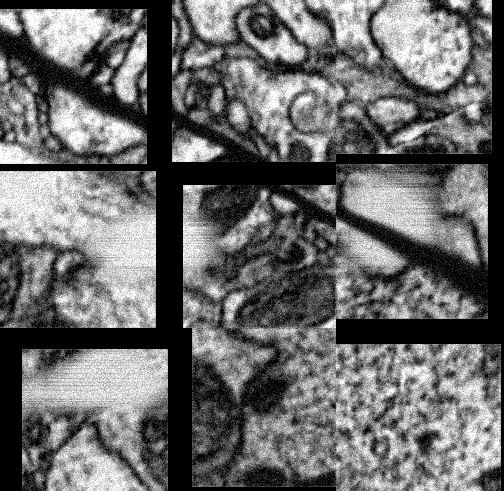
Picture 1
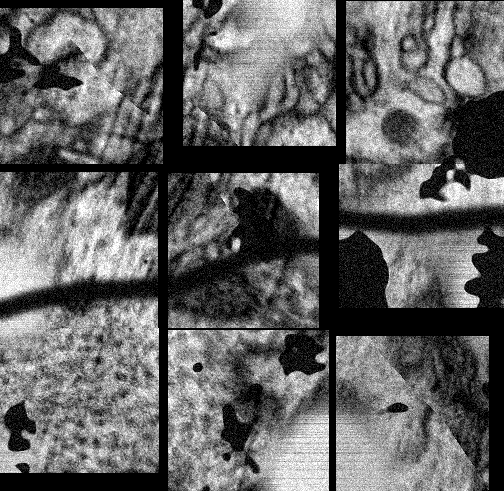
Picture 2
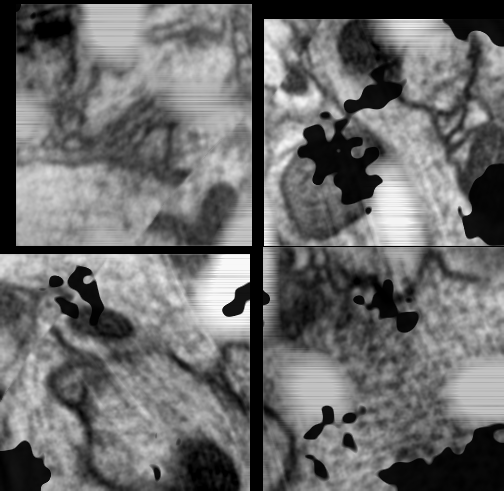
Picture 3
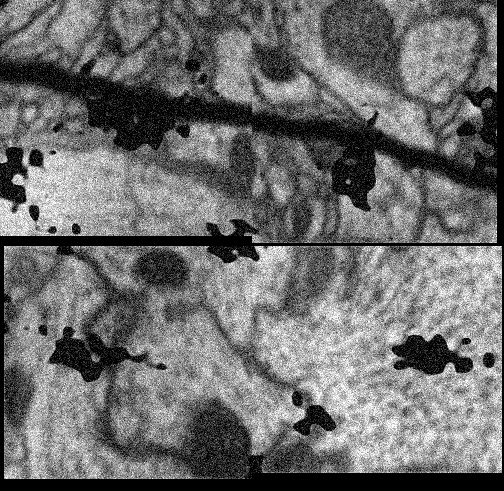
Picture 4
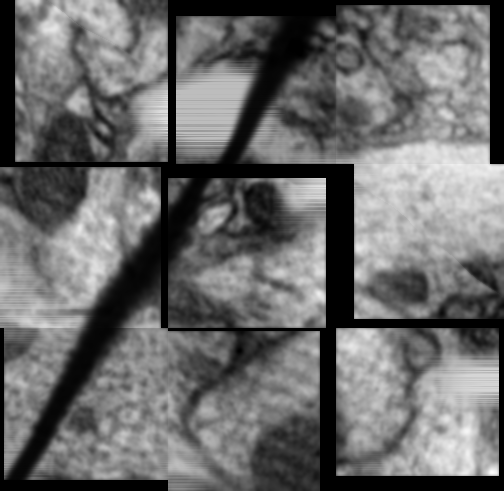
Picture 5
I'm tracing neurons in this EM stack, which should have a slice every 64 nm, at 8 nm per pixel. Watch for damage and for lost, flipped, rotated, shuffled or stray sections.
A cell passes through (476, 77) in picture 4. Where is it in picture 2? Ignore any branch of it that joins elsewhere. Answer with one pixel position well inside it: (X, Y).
(57, 41)

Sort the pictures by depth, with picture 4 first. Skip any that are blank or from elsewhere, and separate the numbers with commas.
4, 3, 5, 2, 1

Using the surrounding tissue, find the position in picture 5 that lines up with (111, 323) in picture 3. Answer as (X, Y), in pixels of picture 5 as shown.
(387, 286)

